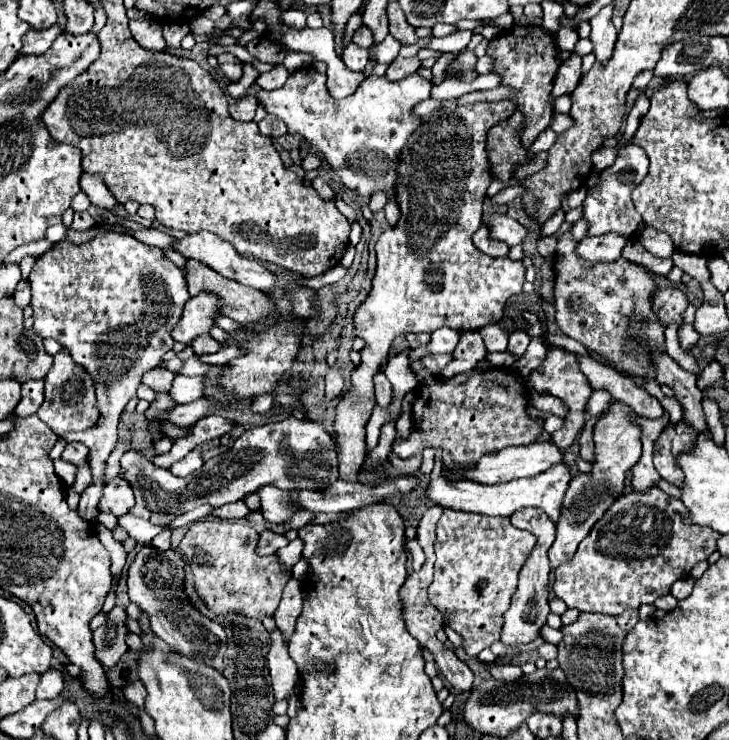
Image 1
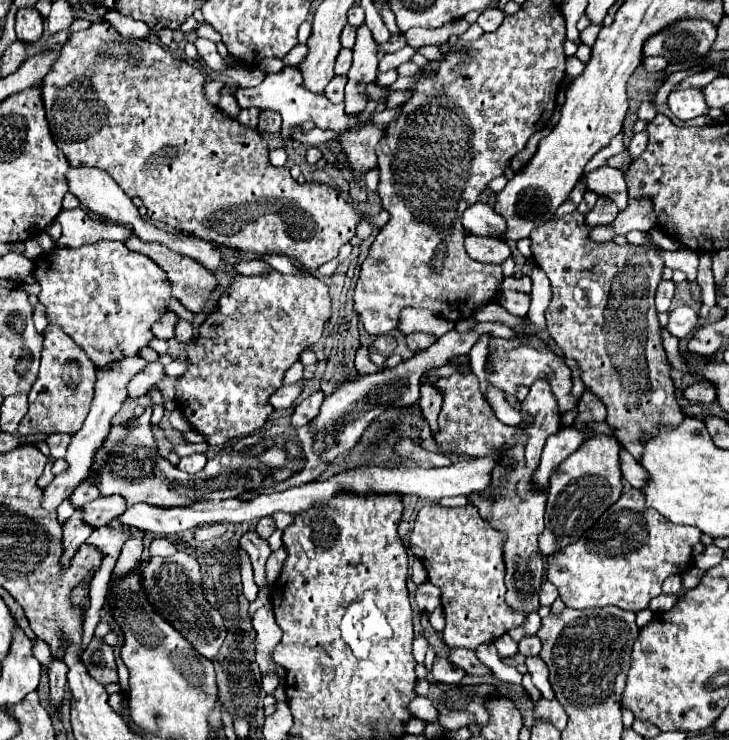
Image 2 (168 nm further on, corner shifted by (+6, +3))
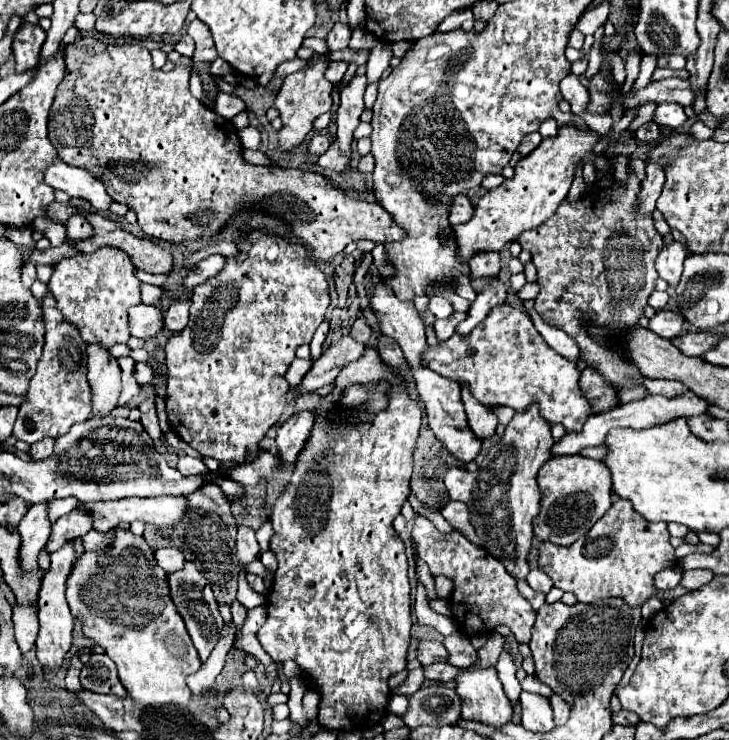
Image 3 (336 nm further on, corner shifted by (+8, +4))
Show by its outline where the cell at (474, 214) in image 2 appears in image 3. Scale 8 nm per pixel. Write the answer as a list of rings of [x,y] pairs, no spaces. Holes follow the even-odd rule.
[[[456,195],[454,197],[454,205],[452,205],[452,213],[450,213],[450,223],[452,225],[460,225],[470,221],[474,215],[474,205],[468,201],[466,195]]]

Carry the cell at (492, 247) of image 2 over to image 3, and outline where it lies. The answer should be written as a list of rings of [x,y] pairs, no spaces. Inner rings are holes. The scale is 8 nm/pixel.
[[[478,251],[468,261],[472,275],[470,277],[490,277],[500,271],[500,253],[498,251]]]

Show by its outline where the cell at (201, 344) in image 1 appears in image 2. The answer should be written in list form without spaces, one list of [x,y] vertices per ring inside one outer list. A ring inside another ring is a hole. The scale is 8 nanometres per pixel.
[[[178,320],[176,322],[176,328],[174,328],[174,334],[176,334],[176,340],[182,342],[182,344],[188,344],[188,340],[192,340],[194,336],[194,330],[192,330],[192,324],[188,320]]]

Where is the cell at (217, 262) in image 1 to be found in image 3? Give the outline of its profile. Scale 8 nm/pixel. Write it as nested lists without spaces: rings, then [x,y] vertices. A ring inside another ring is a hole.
[[[56,159],[56,163],[46,169],[46,183],[58,191],[64,191],[68,197],[86,199],[96,211],[108,211],[112,203],[100,179],[94,179],[94,175],[88,171],[66,165],[60,159]]]

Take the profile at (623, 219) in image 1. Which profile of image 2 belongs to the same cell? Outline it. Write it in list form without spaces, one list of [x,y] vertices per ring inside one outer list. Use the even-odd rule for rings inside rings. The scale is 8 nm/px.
[[[644,130],[644,132],[634,134],[634,138],[632,138],[630,146],[626,148],[626,150],[630,152],[630,156],[632,156],[632,158],[638,158],[638,156],[640,156],[640,152],[644,152],[644,148],[646,148],[646,140],[648,140],[648,132],[646,132],[646,130]]]

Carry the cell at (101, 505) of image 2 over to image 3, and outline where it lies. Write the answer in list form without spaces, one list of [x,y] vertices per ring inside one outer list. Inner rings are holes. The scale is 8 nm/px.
[[[82,507],[70,511],[70,515],[60,517],[54,525],[52,525],[52,535],[46,543],[48,551],[56,551],[60,549],[66,541],[76,539],[76,537],[84,537],[88,531],[94,529],[94,519],[90,519],[90,515],[86,515],[82,511]]]

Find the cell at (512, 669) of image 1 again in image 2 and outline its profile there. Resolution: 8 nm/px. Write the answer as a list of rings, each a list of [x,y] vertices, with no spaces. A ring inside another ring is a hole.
[[[450,648],[450,654],[448,654],[448,660],[466,670],[468,674],[476,674],[476,676],[486,676],[490,674],[490,670],[476,658],[476,654],[472,650],[464,650],[464,648]]]

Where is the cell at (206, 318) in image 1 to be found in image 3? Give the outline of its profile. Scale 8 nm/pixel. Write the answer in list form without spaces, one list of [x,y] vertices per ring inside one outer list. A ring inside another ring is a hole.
[[[136,305],[130,309],[130,333],[134,337],[150,339],[164,331],[164,313],[158,307],[150,305]]]

